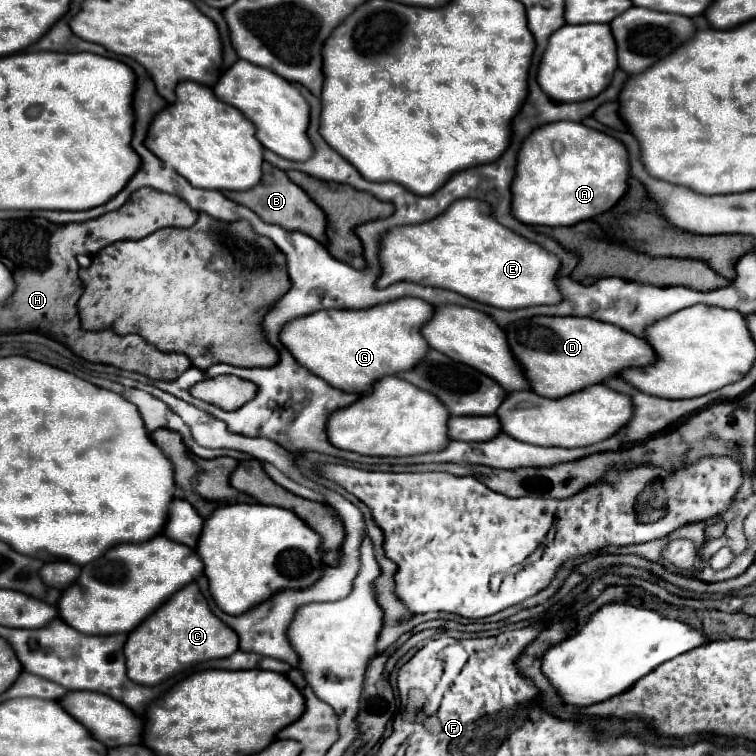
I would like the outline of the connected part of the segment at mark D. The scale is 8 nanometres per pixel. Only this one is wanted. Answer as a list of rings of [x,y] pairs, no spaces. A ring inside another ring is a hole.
[[[530,317],[508,325],[508,343],[524,367],[530,389],[548,399],[562,399],[608,377],[618,377],[628,367],[656,363],[656,353],[646,339],[620,327],[584,317]]]

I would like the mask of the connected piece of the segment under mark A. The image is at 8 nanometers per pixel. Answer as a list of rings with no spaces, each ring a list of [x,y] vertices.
[[[558,121],[538,127],[524,141],[524,147],[518,155],[518,163],[520,171],[516,167],[516,179],[512,183],[512,213],[516,213],[516,219],[526,225],[576,225],[580,221],[588,221],[596,215],[610,211],[628,191],[630,159],[626,145],[616,137],[590,129],[582,123]]]

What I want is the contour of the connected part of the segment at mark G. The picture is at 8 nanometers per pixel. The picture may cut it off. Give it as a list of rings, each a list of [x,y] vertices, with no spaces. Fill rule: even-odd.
[[[414,297],[370,307],[368,311],[316,311],[316,315],[288,323],[280,333],[280,341],[292,349],[298,363],[304,363],[304,367],[332,387],[346,393],[368,395],[382,377],[412,371],[412,367],[426,359],[430,345],[420,331],[432,317],[434,307]]]

